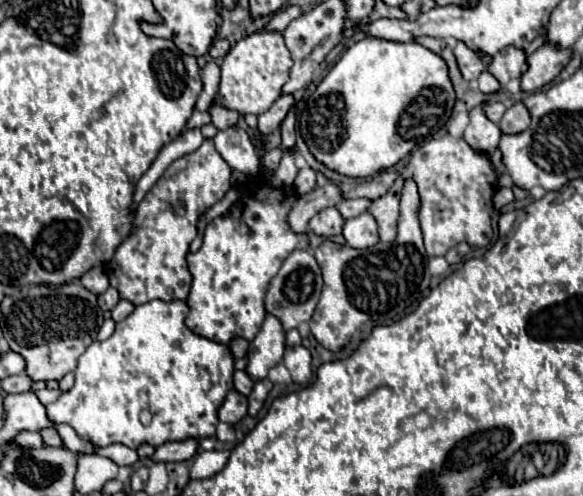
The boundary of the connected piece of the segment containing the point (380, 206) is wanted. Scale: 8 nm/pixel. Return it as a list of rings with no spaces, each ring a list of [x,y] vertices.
[[[445,135],[443,139],[431,139],[421,145],[409,159],[403,173],[397,177],[393,187],[385,197],[379,197],[371,203],[369,213],[379,225],[381,241],[393,241],[397,235],[399,221],[399,199],[403,183],[413,179],[419,187],[419,223],[425,239],[425,249],[429,257],[445,255],[451,247],[461,241],[467,241],[471,247],[487,247],[493,241],[491,229],[491,211],[493,211],[493,193],[495,193],[495,171],[485,153],[473,151],[463,137]]]

